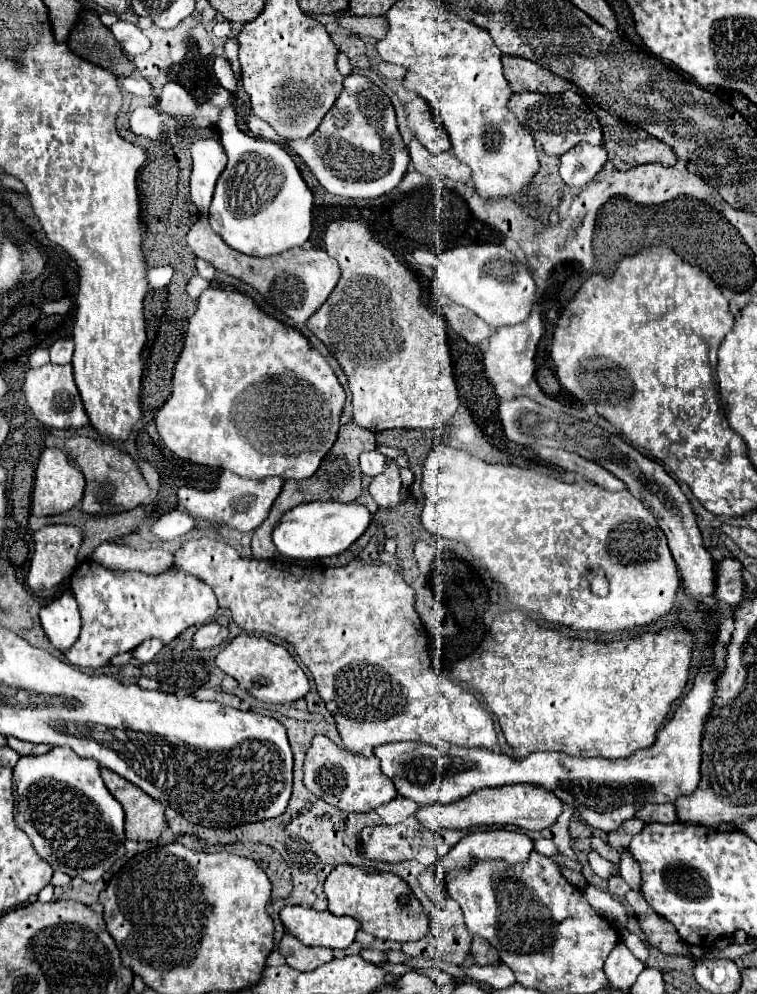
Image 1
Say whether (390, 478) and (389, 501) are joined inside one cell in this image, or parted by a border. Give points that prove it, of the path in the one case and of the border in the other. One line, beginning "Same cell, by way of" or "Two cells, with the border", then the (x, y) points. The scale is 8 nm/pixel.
Same cell, by way of (393, 490)

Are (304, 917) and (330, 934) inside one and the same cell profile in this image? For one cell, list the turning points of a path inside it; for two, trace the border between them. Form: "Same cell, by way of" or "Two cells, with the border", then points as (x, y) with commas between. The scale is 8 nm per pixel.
Same cell, by way of (317, 921)

